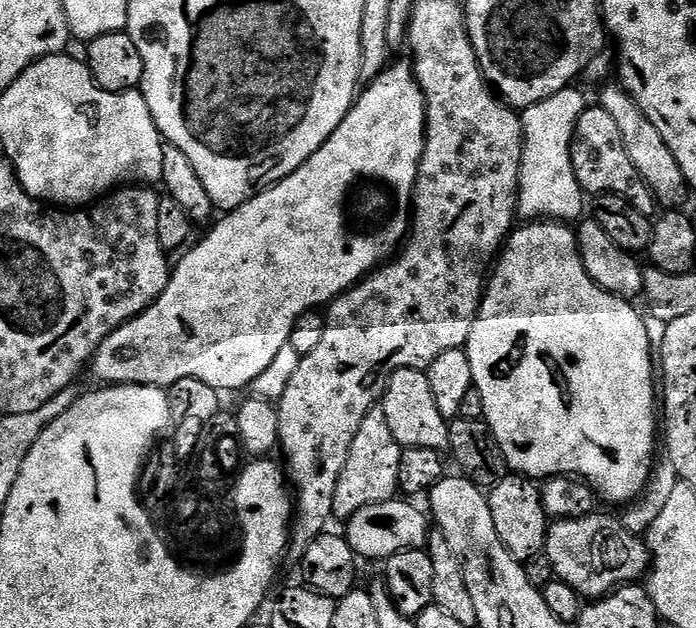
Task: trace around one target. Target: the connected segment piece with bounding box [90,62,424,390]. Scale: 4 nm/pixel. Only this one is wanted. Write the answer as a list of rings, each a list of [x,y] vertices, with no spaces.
[[[411,63],[395,64],[385,68],[378,78],[379,82],[369,83],[365,87],[368,89],[365,92],[363,89],[357,95],[351,110],[338,126],[338,130],[334,130],[334,134],[330,134],[328,141],[302,167],[291,172],[285,180],[280,180],[271,188],[267,188],[265,192],[259,192],[254,199],[246,201],[240,208],[231,209],[227,214],[221,215],[224,217],[220,221],[217,219],[207,229],[209,232],[200,241],[197,239],[179,257],[181,260],[177,264],[175,261],[163,294],[142,315],[135,316],[133,320],[126,322],[118,330],[114,330],[114,334],[110,334],[110,338],[106,338],[106,342],[102,342],[102,346],[96,351],[90,365],[90,372],[93,372],[98,379],[104,380],[100,382],[108,386],[150,384],[153,388],[167,389],[168,385],[178,382],[182,378],[193,376],[214,386],[217,390],[225,390],[224,388],[247,389],[270,366],[270,362],[274,361],[278,350],[288,344],[290,330],[294,330],[294,322],[298,322],[298,318],[303,312],[323,309],[331,304],[337,296],[350,290],[355,284],[359,284],[377,266],[383,265],[385,261],[396,255],[410,231],[412,195],[424,149],[424,95],[418,86],[416,73]]]

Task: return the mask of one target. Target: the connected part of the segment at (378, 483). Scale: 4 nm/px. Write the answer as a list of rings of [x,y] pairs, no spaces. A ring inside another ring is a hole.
[[[377,406],[369,410],[351,443],[346,465],[335,486],[332,515],[338,521],[349,521],[364,506],[377,505],[397,497],[400,485],[401,454],[403,448],[387,425],[385,410]]]

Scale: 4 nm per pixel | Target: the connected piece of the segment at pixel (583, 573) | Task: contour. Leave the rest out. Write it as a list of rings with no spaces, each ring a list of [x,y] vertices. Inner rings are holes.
[[[600,515],[556,520],[548,529],[546,555],[553,577],[589,601],[608,596],[623,585],[643,581],[653,563],[643,535],[626,530],[623,519]]]

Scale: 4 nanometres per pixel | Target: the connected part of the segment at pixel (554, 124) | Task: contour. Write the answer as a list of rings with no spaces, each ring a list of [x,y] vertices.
[[[569,86],[558,90],[558,94],[550,94],[550,98],[523,109],[520,121],[524,127],[524,149],[516,206],[525,221],[573,222],[572,220],[579,221],[585,215],[586,194],[578,186],[578,178],[574,178],[574,166],[570,158],[576,123],[585,107],[583,94],[576,86]]]

